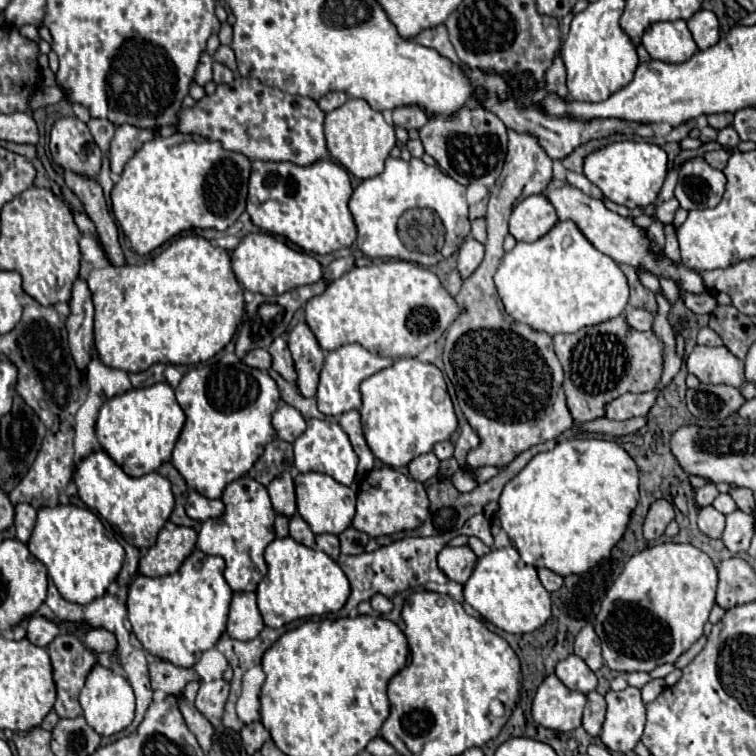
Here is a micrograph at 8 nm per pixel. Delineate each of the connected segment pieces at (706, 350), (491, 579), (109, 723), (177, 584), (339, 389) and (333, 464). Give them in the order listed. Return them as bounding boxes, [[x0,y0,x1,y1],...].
[[686,346,744,388],[464,546,550,634],[80,664,134,736],[126,550,232,668],[318,344,394,416],[294,420,358,486]]

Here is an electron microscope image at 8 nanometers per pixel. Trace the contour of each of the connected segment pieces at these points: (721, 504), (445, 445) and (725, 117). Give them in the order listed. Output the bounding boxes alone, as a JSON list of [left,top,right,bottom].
[[712,494,736,514],[433,440,454,461],[708,112,734,130]]

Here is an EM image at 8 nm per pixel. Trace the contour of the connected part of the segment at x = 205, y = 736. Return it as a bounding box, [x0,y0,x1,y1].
[178,698,214,752]

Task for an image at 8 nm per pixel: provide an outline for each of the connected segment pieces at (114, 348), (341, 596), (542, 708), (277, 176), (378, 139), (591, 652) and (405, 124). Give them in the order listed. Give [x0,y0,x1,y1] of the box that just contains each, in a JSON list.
[[72,210,244,372],[256,536,350,628],[532,674,586,732],[246,160,356,254],[324,98,396,180],[574,624,604,672],[392,106,428,130]]

